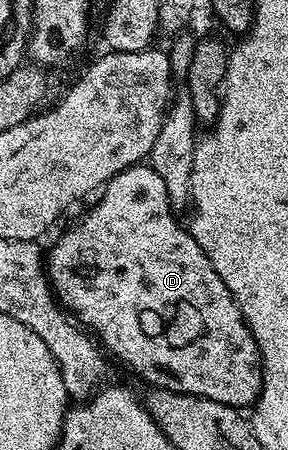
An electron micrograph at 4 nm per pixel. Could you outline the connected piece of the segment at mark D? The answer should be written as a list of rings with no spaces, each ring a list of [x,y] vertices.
[[[149,164],[130,165],[106,182],[97,197],[98,202],[71,229],[64,230],[55,239],[54,246],[48,249],[44,257],[44,266],[50,287],[62,308],[73,314],[97,338],[101,348],[111,358],[113,358],[112,356],[123,357],[126,360],[127,367],[135,369],[144,380],[152,380],[154,369],[159,369],[160,372],[167,373],[175,381],[173,384],[179,393],[191,393],[194,397],[212,399],[216,403],[231,405],[237,410],[241,410],[242,405],[246,405],[246,407],[253,406],[254,402],[258,400],[259,393],[262,392],[262,356],[258,350],[258,344],[252,335],[252,331],[246,326],[246,320],[236,303],[236,299],[230,294],[228,287],[224,287],[224,279],[220,279],[220,275],[216,275],[216,267],[212,267],[208,255],[204,255],[200,243],[196,243],[193,232],[187,226],[185,229],[174,218],[176,209],[170,203],[168,191],[164,187],[164,180],[160,179],[160,175],[156,175],[156,171],[150,168]]]

